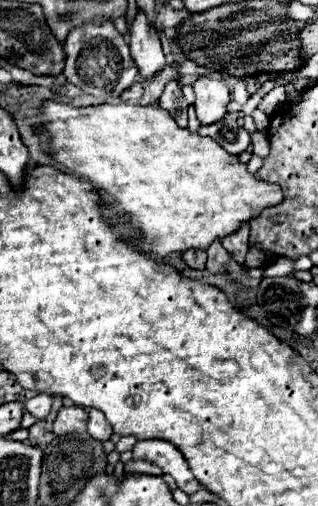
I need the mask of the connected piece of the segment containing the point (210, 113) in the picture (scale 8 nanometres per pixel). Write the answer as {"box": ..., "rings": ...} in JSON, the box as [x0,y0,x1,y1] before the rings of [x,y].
{"box":[193,76,231,126],"rings":[[[203,76],[197,82],[193,82],[193,90],[195,90],[195,112],[199,122],[203,126],[219,122],[225,116],[227,104],[231,100],[227,86],[221,80]]]}

